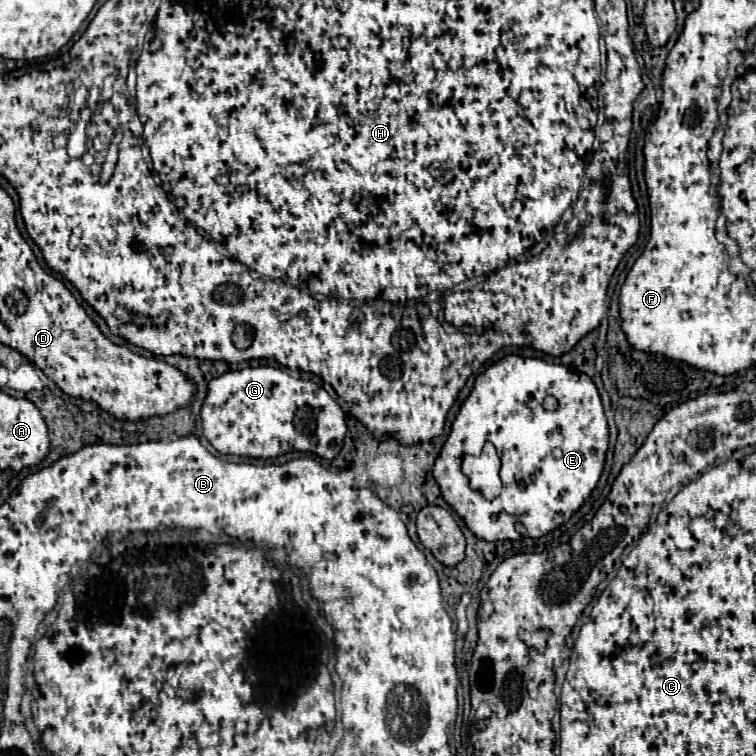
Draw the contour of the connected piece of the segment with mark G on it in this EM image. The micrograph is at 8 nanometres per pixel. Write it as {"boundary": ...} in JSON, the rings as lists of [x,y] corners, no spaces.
{"boundary":[[[259,366],[245,368],[239,372],[225,372],[209,382],[209,392],[201,408],[201,426],[203,436],[219,454],[249,456],[249,458],[277,458],[287,452],[311,452],[319,458],[333,460],[343,446],[347,432],[345,414],[341,406],[325,392],[323,386],[289,376],[281,368]]]}

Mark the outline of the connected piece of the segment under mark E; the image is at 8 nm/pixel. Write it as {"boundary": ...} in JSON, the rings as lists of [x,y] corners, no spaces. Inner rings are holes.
{"boundary":[[[505,356],[503,360],[491,364],[483,374],[477,376],[475,386],[467,400],[463,402],[451,434],[435,460],[433,478],[437,480],[445,502],[465,520],[467,528],[485,542],[499,540],[523,540],[523,538],[541,538],[565,524],[591,496],[593,488],[599,482],[605,454],[609,446],[609,428],[607,418],[601,406],[599,392],[593,380],[585,374],[569,372],[561,364],[549,364],[541,358],[523,358],[523,356]],[[547,396],[557,398],[557,410],[547,412],[543,400]],[[485,442],[491,442],[497,448],[501,458],[501,494],[487,502],[471,486],[469,478],[461,472],[463,454],[479,454]]]}

